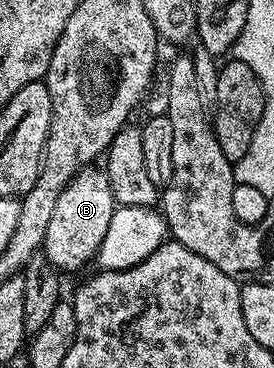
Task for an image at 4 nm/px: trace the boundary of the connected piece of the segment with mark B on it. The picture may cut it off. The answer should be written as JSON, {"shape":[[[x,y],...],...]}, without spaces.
{"shape":[[[96,165],[80,168],[75,177],[58,193],[54,213],[50,216],[50,225],[46,228],[42,254],[64,273],[76,271],[87,263],[91,264],[102,245],[102,237],[106,237],[106,228],[110,226],[110,217],[117,206],[110,181],[103,170]]]}

